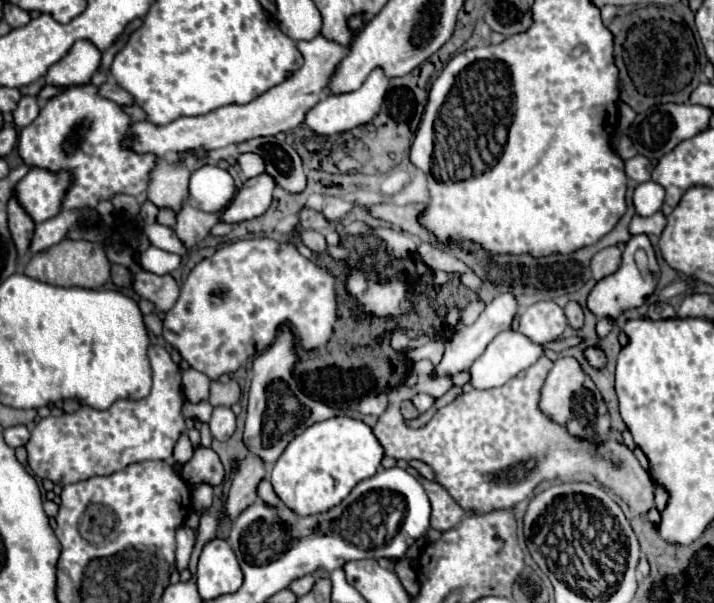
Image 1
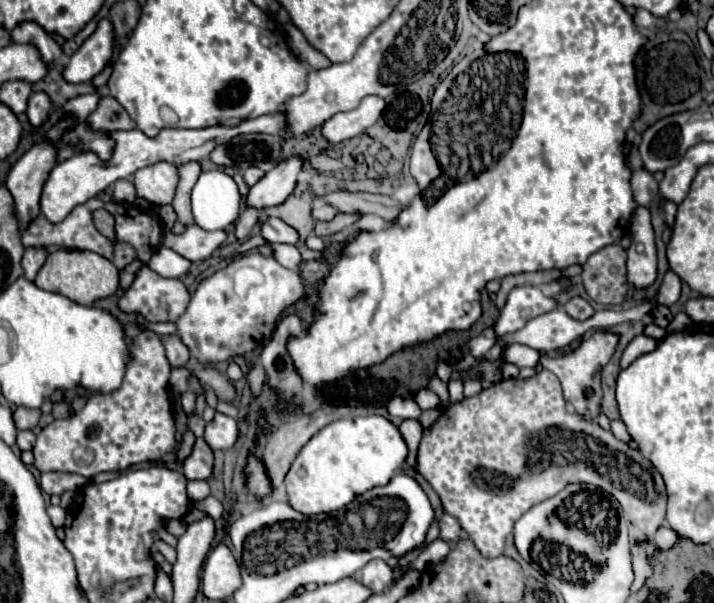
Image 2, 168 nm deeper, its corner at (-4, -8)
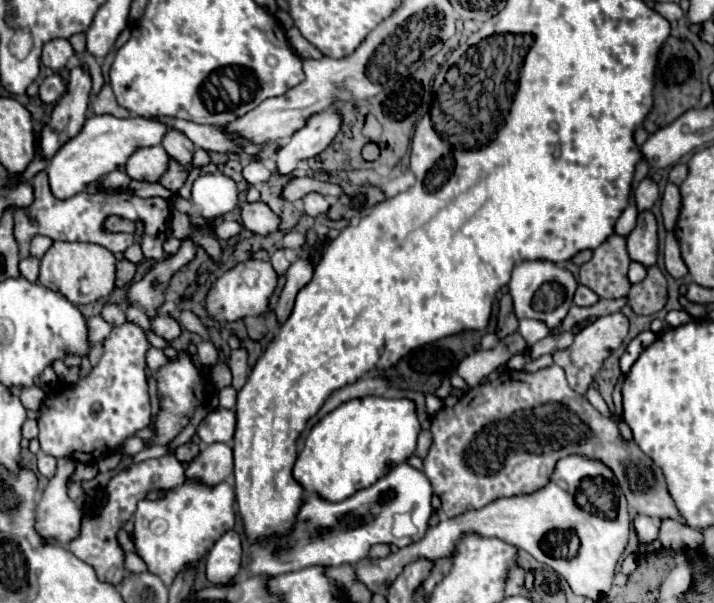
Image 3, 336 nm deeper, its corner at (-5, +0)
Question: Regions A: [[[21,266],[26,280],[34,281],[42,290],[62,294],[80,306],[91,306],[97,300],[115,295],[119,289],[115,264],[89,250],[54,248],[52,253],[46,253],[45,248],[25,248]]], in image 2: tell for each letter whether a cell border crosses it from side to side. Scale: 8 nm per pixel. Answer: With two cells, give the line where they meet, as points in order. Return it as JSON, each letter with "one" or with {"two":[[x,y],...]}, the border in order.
{"A":{"two":[[47,253],[45,262],[39,268],[33,280]]}}

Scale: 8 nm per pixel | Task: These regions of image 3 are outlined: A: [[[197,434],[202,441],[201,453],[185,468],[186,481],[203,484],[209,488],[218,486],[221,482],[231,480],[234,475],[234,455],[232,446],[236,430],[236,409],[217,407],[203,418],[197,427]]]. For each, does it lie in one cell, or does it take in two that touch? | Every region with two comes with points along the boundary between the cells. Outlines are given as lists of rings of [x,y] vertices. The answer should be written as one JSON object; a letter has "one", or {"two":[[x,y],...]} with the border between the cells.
{"A":{"two":[[202,444],[221,441],[231,446]]}}

